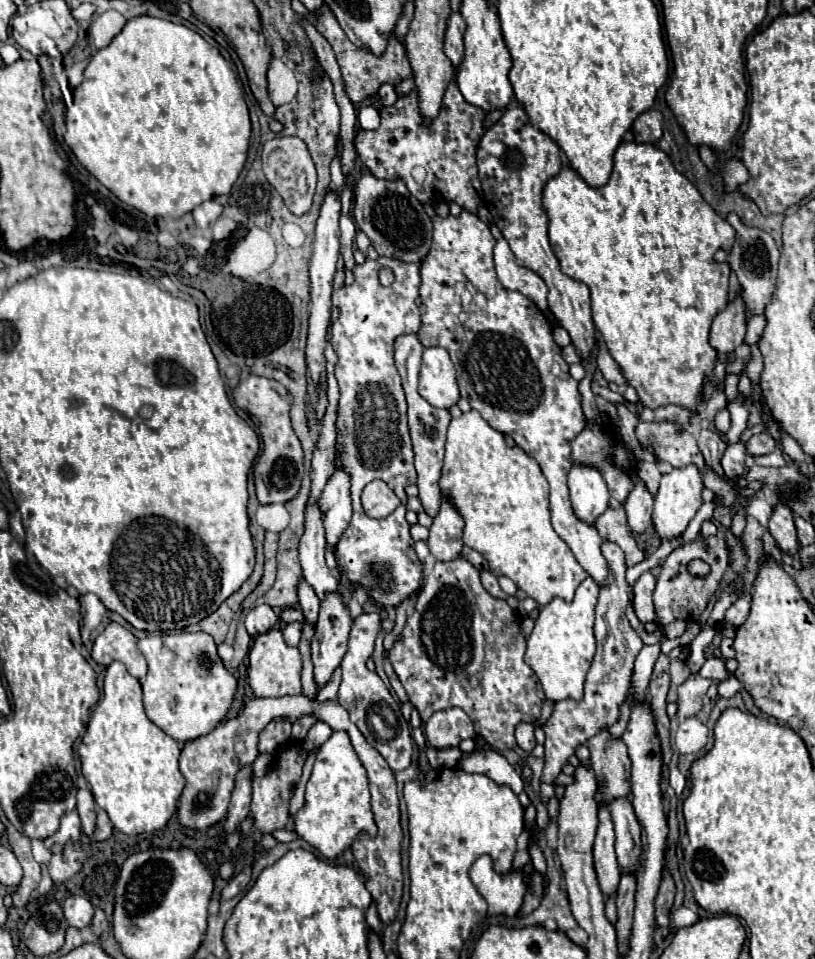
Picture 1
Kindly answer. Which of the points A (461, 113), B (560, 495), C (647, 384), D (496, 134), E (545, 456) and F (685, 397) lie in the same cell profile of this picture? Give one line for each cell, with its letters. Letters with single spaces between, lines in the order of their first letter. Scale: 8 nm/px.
A
B E
C F
D

